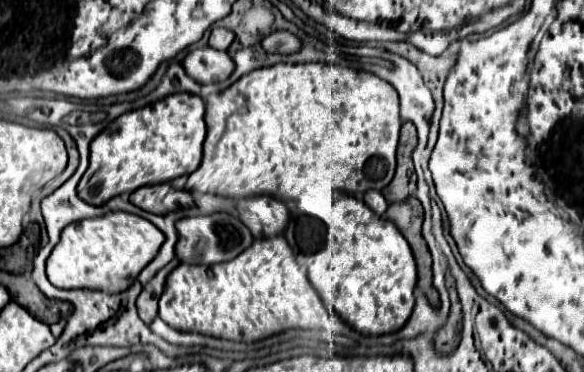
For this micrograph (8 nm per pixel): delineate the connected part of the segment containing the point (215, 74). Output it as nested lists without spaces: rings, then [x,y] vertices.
[[[207,46],[189,52],[183,60],[183,68],[189,76],[193,76],[193,80],[201,84],[211,84],[211,82],[227,80],[235,68],[235,62],[227,52]]]

